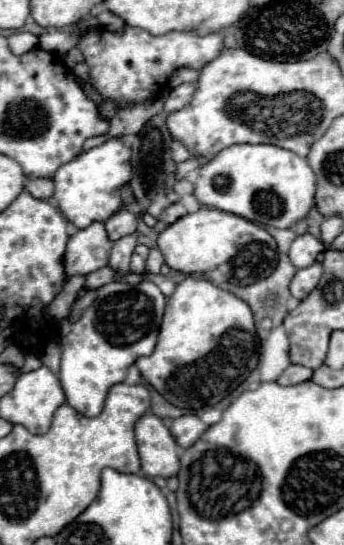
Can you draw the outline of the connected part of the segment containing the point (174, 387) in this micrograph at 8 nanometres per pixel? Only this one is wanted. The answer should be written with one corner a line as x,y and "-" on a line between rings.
183,279
167,299
159,341
149,357
137,359
137,369
169,403
197,411
219,403
257,367
259,337
249,305
205,279

